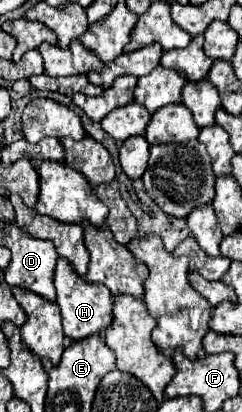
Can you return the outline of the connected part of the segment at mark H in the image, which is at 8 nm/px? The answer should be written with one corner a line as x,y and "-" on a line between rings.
59,257
55,267
55,289
57,289
57,305
61,307
61,319
63,319
63,331
69,339
85,339
89,335
95,335
99,331
105,331
111,323
111,307
113,307
113,295
105,285
99,283
87,283
83,277
75,273
71,263
65,257

